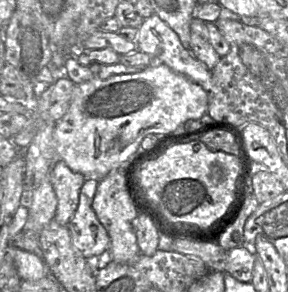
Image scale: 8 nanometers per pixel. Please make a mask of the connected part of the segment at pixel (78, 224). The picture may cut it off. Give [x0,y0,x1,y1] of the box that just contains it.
[68,179,110,260]

